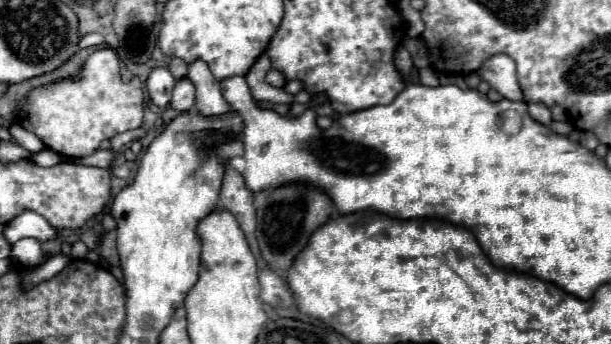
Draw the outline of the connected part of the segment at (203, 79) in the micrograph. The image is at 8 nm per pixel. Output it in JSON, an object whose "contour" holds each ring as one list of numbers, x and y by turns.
{"contour":[[205,61,191,63,187,77,193,81,197,89,197,113,201,113,203,117,221,117,231,113,231,107,225,103,223,93,219,89,219,81,211,75]]}

